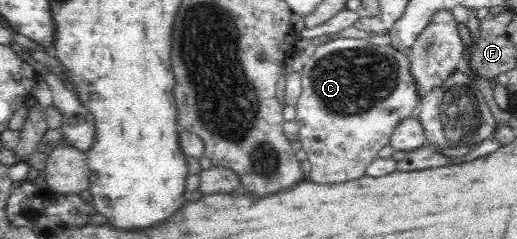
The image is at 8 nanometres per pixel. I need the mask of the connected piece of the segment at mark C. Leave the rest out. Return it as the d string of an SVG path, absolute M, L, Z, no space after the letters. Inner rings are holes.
M343 38L332 39L327 43L318 45L315 52L305 62L303 69L299 72L301 74L302 92L299 96L296 106L295 121L300 127L299 142L302 144L302 150L306 152L307 159L311 162L311 170L305 177L315 182L315 184L337 184L348 182L365 176L366 167L378 156L378 151L389 144L389 140L393 130L406 118L412 117L418 111L420 98L417 93L415 80L410 74L410 59L407 52L396 50L392 45L376 45L367 41L366 39L357 38Z

